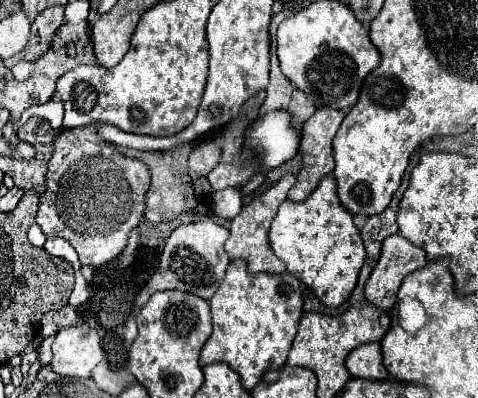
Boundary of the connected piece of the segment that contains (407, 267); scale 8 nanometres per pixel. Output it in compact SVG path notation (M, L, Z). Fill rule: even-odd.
M400 233L386 237L382 243L380 259L372 269L372 275L364 289L366 299L372 305L378 305L380 309L390 311L396 303L396 293L404 277L424 267L426 263L428 261L426 261L424 249L416 247Z

